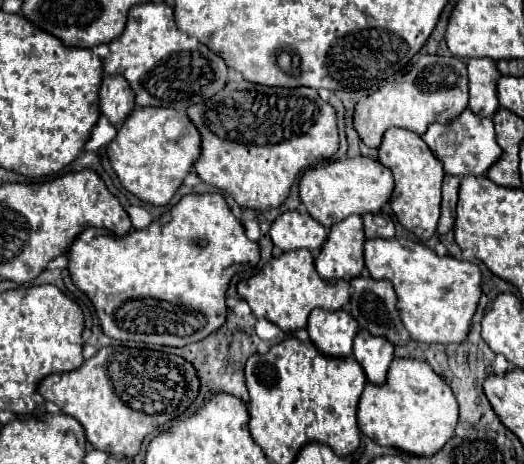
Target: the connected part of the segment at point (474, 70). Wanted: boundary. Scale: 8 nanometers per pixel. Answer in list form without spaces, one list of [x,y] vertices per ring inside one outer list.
[[[470,59],[468,61],[470,79],[470,103],[468,107],[478,117],[494,117],[500,109],[498,105],[498,79],[500,71],[492,59]]]

